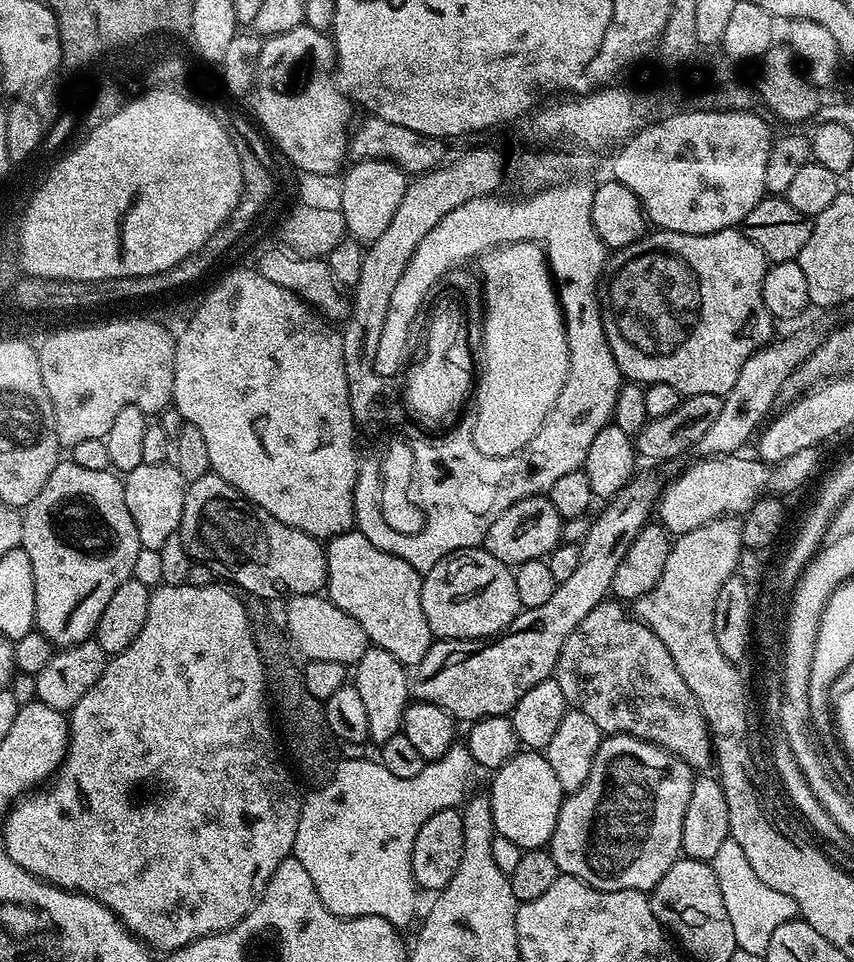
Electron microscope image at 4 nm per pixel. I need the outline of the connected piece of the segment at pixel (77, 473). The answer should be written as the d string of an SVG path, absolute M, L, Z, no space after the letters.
M61 462L46 478L46 486L38 490L38 498L22 509L20 525L20 543L30 554L30 566L34 566L35 631L57 649L89 639L96 631L98 618L102 618L102 610L106 610L106 602L110 602L122 582L132 579L134 561L142 554L134 518L126 510L121 477L112 470L86 470L71 462Z

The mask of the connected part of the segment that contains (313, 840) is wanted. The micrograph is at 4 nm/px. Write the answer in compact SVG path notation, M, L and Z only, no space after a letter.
M464 742L453 744L452 749L440 760L427 761L422 774L418 774L415 778L394 778L394 774L390 774L390 770L386 770L372 758L363 760L341 759L336 765L336 773L331 782L317 787L313 791L316 793L309 800L307 797L301 803L298 834L294 838L294 846L292 847L292 856L298 862L302 862L302 870L306 870L306 874L310 874L310 882L314 882L314 890L318 890L320 901L336 916L377 916L378 918L386 918L386 922L390 922L398 930L404 930L404 927L416 916L418 889L412 873L412 855L414 854L414 840L418 838L418 830L422 830L422 822L426 822L426 818L430 818L430 814L447 808L459 809L465 803L470 792L468 779L472 776L472 768L474 769L474 761L467 743Z

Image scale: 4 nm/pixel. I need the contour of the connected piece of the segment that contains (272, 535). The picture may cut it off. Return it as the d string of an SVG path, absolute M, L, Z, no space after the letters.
M218 475L203 476L185 487L178 535L193 561L201 560L210 571L225 576L229 585L244 592L269 594L276 584L281 584L292 596L325 591L328 582L325 545L315 536L278 522L278 518L251 504Z

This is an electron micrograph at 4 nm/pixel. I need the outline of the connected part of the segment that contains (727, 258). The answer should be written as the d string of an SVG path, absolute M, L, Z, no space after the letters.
M739 227L718 230L714 234L682 234L652 230L630 246L615 249L609 255L608 263L604 265L604 275L600 277L598 295L604 333L621 373L629 381L639 382L644 386L666 382L666 386L674 386L674 390L678 390L681 397L694 394L714 394L721 398L727 396L734 382L738 382L738 374L744 363L774 336L772 333L774 318L770 310L766 310L766 302L762 302L762 282L766 278L769 267L770 261L762 254L762 250L758 250L758 246L754 246L754 242L750 242L750 238L746 238Z

